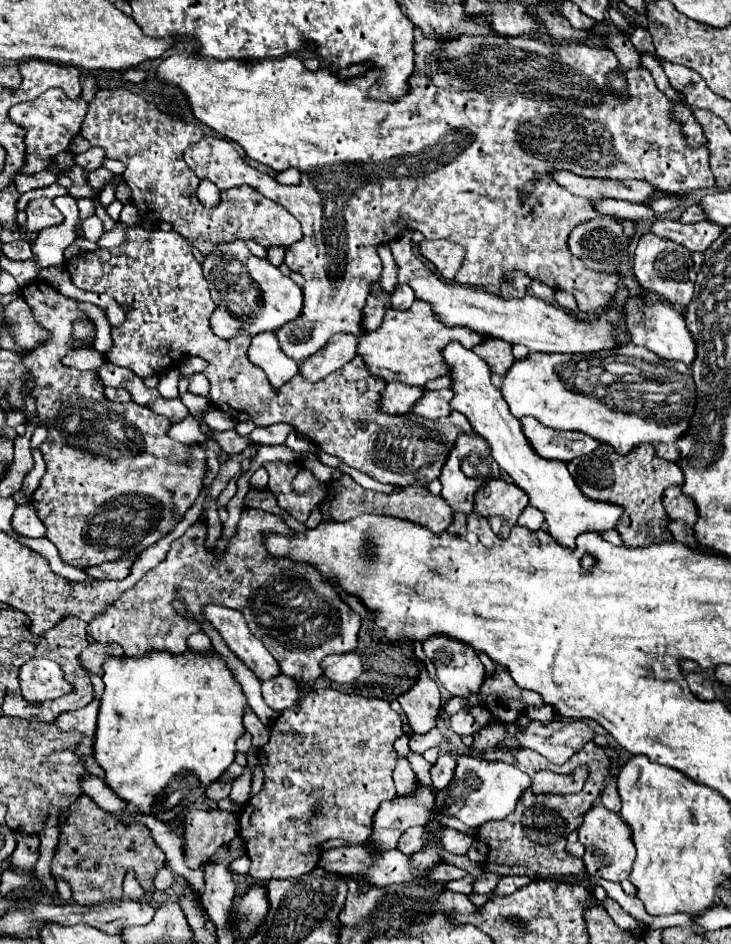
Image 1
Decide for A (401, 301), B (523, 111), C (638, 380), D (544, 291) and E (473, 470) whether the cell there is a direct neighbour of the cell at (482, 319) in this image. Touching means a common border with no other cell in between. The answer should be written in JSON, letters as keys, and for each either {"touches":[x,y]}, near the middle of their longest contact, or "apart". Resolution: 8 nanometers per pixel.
{"A":{"touches":[409,287]},"B":{"touches":[474,287]},"C":{"touches":[574,353]},"D":{"touches":[542,298]},"E":"apart"}

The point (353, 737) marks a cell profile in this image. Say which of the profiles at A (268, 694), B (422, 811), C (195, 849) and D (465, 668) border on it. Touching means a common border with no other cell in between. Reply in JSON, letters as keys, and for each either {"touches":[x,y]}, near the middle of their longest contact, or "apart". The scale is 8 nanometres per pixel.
{"A":{"touches":[293,706]},"B":{"touches":[375,814]},"C":{"touches":[238,824]},"D":"apart"}

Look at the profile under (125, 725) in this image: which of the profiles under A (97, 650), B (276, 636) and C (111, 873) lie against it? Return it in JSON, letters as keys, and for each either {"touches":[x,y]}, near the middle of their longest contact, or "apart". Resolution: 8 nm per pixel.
{"A":{"touches":[102,667]},"B":{"touches":[155,651]},"C":{"touches":[127,822]}}

